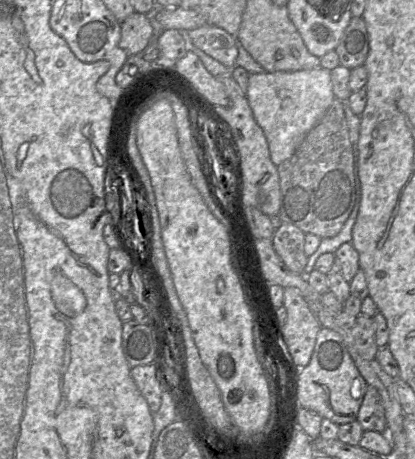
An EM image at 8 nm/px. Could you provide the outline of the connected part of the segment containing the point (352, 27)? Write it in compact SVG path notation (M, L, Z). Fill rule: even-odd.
M352 17L335 49L341 66L352 70L362 66L369 52L369 36L362 17Z

